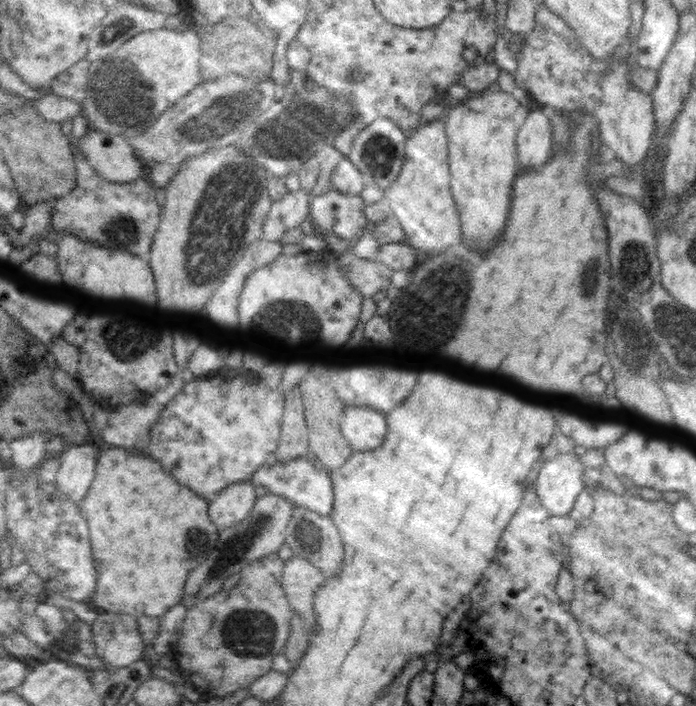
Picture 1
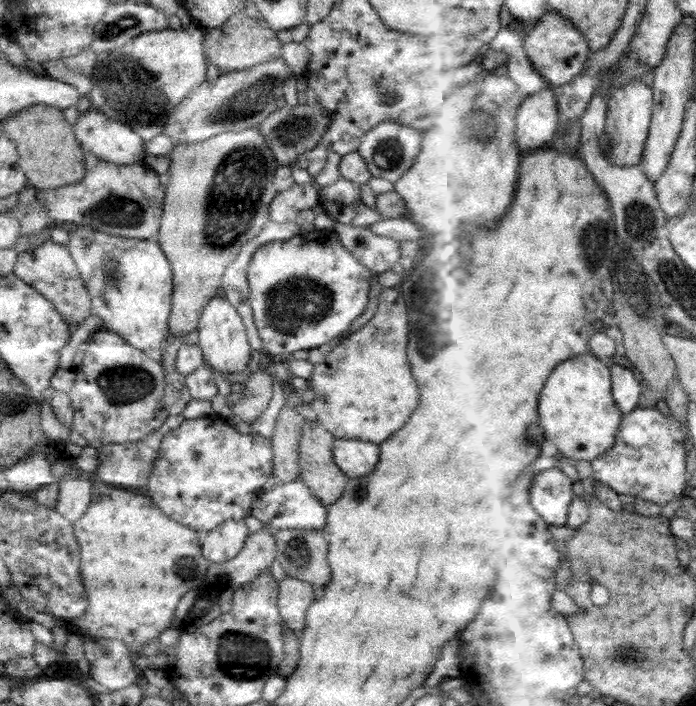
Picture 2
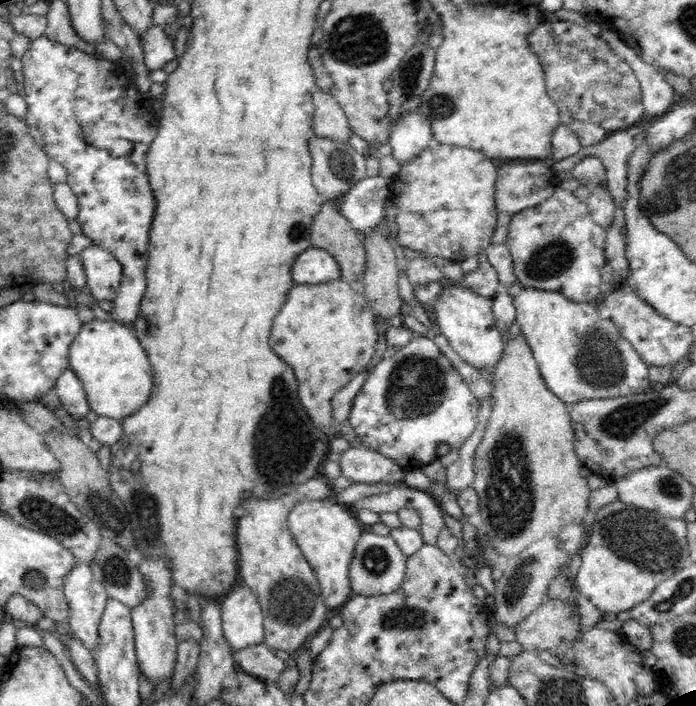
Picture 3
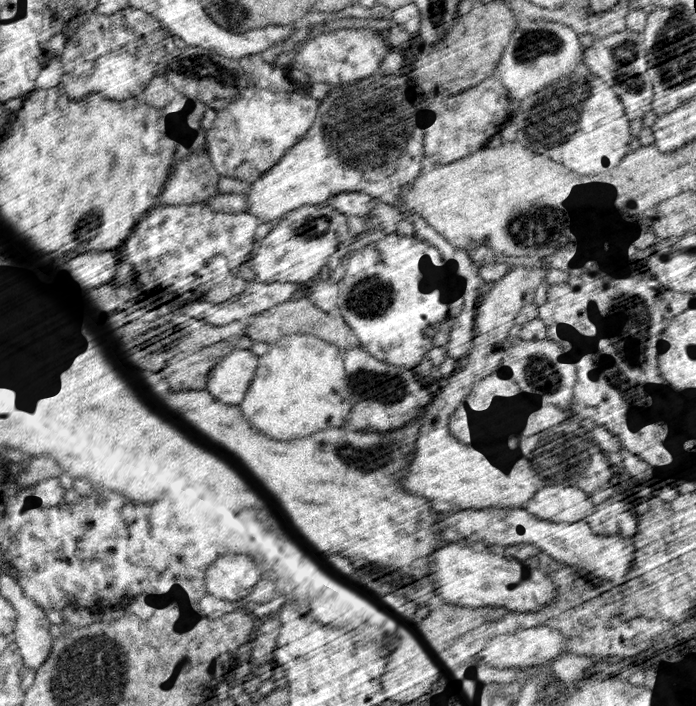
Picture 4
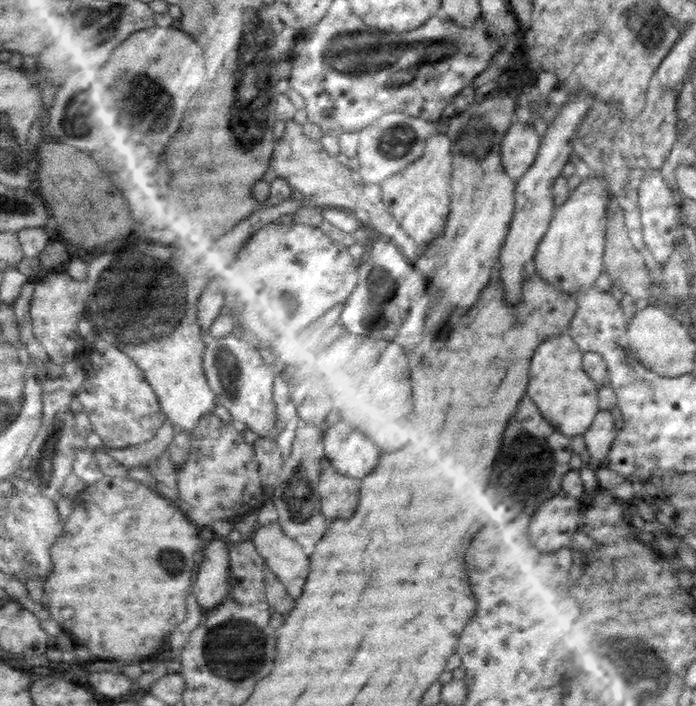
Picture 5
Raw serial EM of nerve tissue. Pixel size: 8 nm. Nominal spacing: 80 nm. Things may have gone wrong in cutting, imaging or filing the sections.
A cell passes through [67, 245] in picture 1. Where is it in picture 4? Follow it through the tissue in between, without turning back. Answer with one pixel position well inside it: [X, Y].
[368, 138]

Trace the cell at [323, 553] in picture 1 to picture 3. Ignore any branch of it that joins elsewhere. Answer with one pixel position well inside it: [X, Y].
[334, 166]

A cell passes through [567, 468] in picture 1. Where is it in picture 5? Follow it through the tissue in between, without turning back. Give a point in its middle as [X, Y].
[555, 523]

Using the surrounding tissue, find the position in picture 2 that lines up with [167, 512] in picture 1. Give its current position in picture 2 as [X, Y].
[162, 542]

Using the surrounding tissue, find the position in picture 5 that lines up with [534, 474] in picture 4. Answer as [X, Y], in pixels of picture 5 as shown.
[487, 163]

